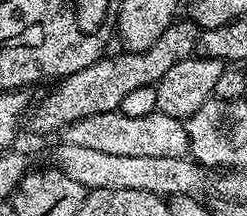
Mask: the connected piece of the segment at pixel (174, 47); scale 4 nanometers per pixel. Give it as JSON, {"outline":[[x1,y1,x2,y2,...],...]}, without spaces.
{"outline":[[176,20,153,44,153,48,145,48,141,52,122,52,98,58,89,68,81,68,81,72,73,72,68,78,58,79,50,87,51,91,27,110,25,126,35,134,51,134,72,126,85,116,97,116,101,112,118,110,121,100,129,96,129,92,137,88,154,86,173,68,173,64,181,64,181,60,195,54,195,45,199,39,199,27,190,20]]}

